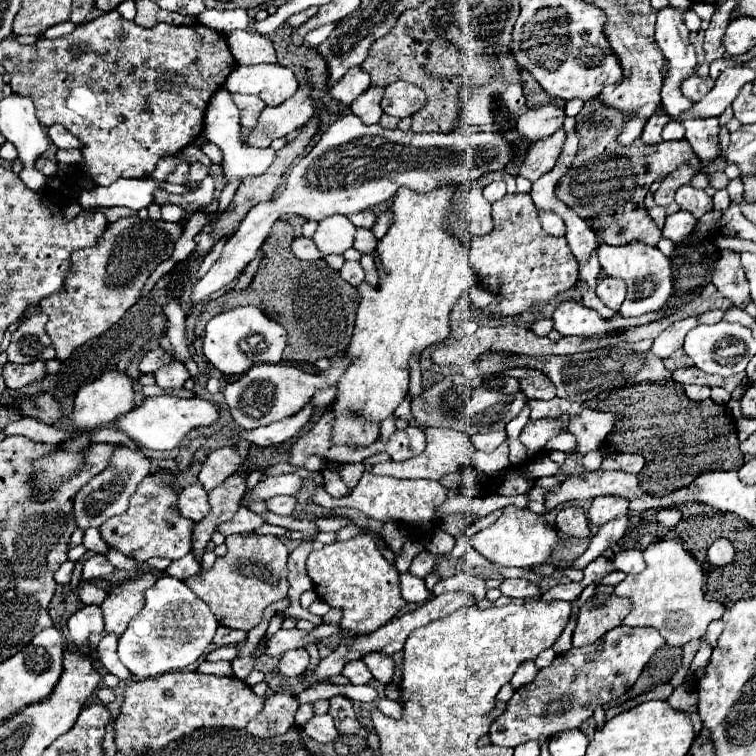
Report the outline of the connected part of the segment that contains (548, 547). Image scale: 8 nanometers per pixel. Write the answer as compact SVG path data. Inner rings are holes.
M506 505L502 515L492 523L490 527L478 531L472 537L472 547L486 557L488 561L500 565L500 567L532 567L544 563L554 549L562 547L562 541L558 539L556 531L546 523L544 515L536 515L530 509L516 509L514 505Z

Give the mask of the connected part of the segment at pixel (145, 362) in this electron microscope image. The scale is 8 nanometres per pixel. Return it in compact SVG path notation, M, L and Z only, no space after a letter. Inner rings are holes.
M152 347L146 353L142 353L140 363L138 363L138 371L140 373L156 373L160 367L168 365L172 361L172 357L168 353L164 353L160 347Z

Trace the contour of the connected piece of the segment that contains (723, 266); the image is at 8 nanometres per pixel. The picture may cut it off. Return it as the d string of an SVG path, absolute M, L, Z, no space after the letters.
M730 249L720 251L720 258L716 261L712 283L720 293L724 293L736 307L746 303L750 299L748 279L742 271L740 264L740 253Z

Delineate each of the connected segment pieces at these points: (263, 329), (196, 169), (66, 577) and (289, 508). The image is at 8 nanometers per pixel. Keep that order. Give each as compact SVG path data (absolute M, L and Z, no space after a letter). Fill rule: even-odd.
M246 305L212 317L204 331L204 355L224 375L242 375L258 363L280 363L286 347L286 331L268 319L258 307Z
M192 163L192 165L190 165L190 175L188 175L188 179L184 181L184 185L200 183L206 175L208 175L208 167L204 167L202 163Z
M66 561L66 565L62 565L58 571L56 571L56 583L58 585L68 585L70 583L70 577L72 577L72 571L74 571L74 561Z
M278 495L278 497L272 497L270 501L266 501L266 507L278 515L292 515L292 511L296 509L296 499L286 497L286 495Z

